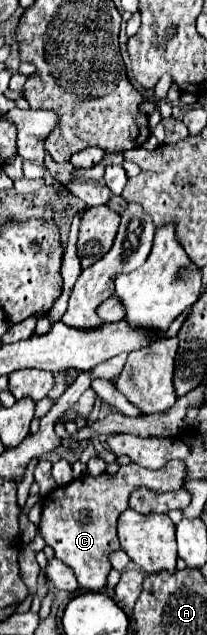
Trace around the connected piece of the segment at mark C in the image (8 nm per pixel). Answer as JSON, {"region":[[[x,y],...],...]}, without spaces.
{"region":[[[171,460],[163,468],[149,470],[131,462],[121,466],[117,474],[103,472],[99,476],[83,474],[77,480],[59,486],[43,500],[43,514],[39,522],[41,536],[55,550],[55,558],[63,560],[79,582],[79,588],[101,592],[107,586],[107,576],[111,572],[109,554],[121,550],[117,538],[117,518],[129,506],[129,494],[133,488],[147,486],[155,492],[167,492],[181,486],[183,462]]]}

